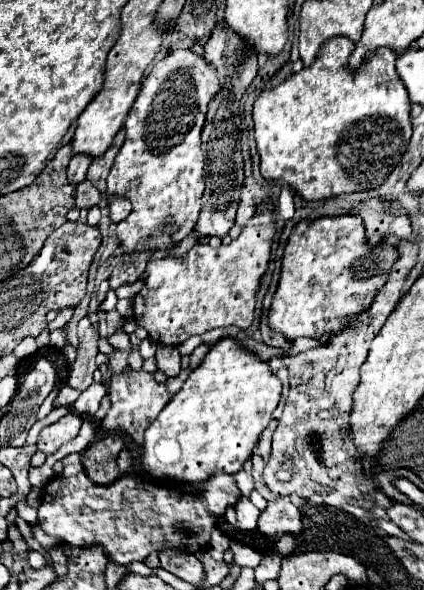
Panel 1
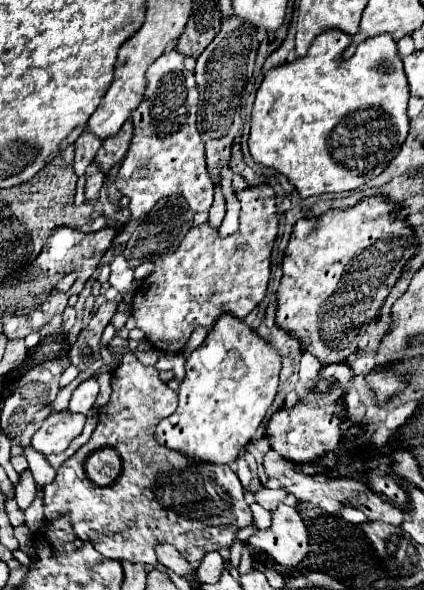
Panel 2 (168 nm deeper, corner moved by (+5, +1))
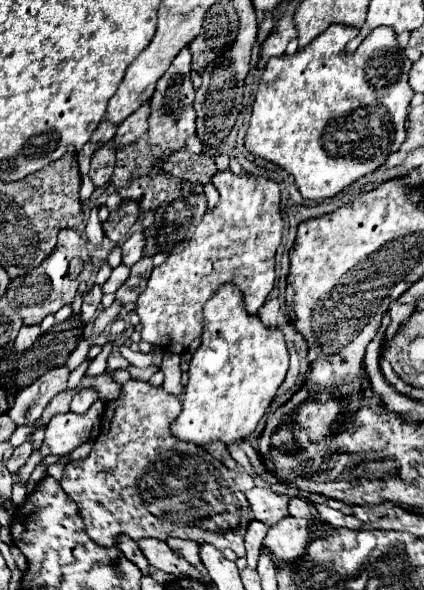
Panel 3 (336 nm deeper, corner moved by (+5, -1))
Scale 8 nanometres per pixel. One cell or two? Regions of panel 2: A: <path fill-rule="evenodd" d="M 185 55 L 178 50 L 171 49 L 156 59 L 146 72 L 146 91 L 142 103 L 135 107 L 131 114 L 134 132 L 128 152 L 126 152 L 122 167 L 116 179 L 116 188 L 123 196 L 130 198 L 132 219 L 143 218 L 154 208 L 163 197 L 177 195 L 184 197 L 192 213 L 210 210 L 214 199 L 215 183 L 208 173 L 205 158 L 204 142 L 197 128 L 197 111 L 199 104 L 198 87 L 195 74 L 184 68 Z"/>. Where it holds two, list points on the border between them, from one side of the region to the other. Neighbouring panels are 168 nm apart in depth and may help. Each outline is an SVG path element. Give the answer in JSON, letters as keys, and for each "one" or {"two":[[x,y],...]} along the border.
{"A":"one"}

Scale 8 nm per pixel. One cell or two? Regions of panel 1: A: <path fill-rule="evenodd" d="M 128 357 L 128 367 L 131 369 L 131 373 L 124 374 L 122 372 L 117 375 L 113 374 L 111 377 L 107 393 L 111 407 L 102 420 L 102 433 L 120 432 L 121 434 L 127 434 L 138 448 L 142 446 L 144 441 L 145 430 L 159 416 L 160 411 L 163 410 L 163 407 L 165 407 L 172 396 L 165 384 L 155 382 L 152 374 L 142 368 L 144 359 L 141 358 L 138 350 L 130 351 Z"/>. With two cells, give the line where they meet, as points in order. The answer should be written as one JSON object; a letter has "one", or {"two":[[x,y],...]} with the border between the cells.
{"A":"one"}

